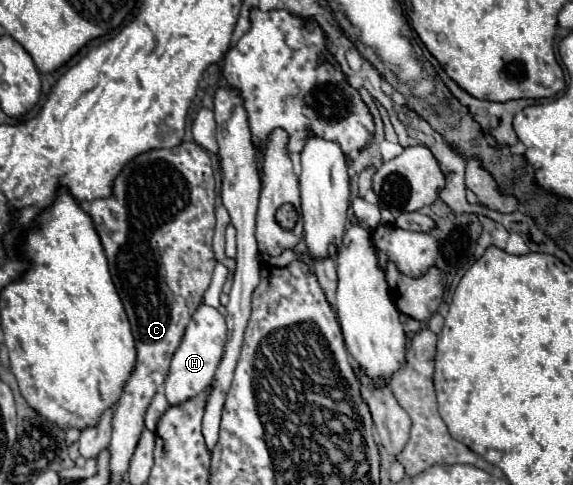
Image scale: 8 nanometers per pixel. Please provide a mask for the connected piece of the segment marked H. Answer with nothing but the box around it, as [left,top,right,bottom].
[164,304,226,404]

